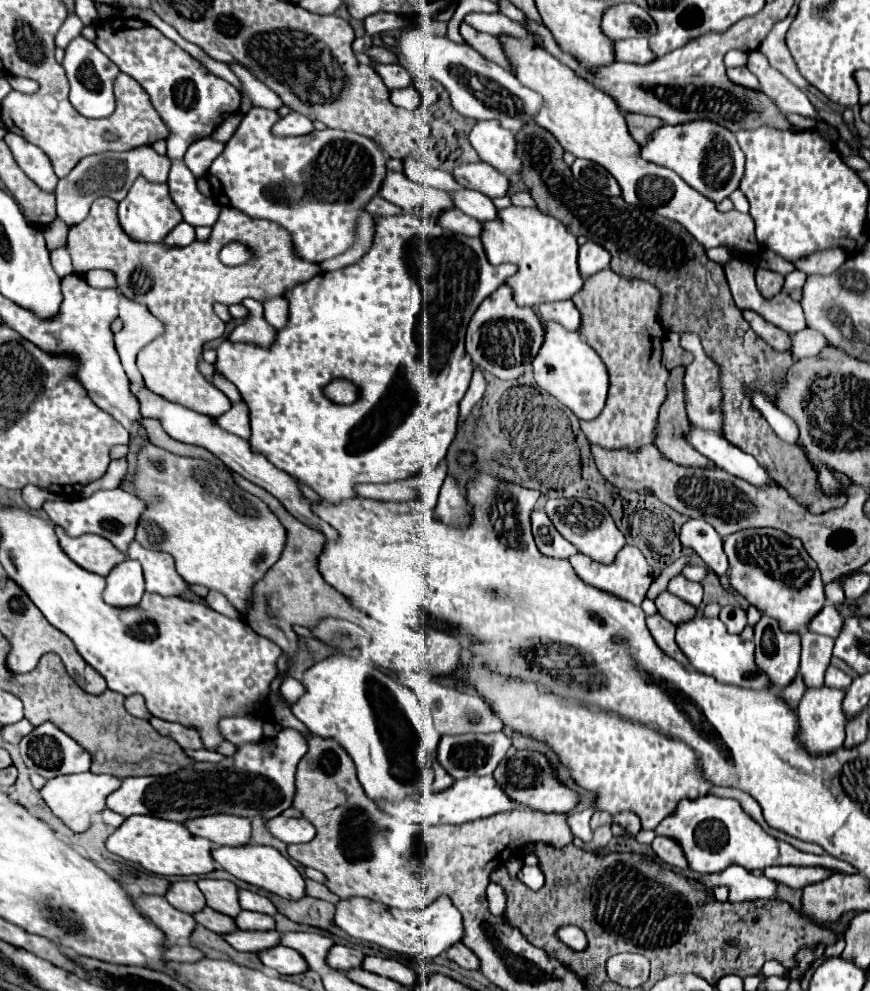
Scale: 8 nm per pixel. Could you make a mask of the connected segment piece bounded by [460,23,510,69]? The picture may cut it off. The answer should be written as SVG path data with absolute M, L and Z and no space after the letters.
M460 25L460 35L464 41L468 41L478 53L484 53L484 57L488 57L490 61L498 63L498 65L504 65L506 69L510 69L508 65L508 59L504 57L504 51L502 51L502 45L498 41L498 37L492 37L488 33L480 33L476 29L472 29L470 25Z

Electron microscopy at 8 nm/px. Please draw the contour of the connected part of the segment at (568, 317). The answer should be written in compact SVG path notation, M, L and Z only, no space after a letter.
M556 301L556 303L542 303L538 307L544 321L560 321L568 331L578 331L580 327L580 313L572 301Z

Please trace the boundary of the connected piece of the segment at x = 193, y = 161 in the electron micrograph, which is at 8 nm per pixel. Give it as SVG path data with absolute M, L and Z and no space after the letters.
M204 137L204 139L200 139L200 141L196 141L188 147L188 153L186 153L184 161L186 161L188 169L192 173L196 173L196 177L204 177L206 171L210 169L210 165L212 165L212 161L222 151L224 151L224 143L220 143L212 137Z

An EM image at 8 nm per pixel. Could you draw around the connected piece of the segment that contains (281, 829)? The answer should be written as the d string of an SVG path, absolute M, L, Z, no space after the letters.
M278 815L266 823L266 829L270 831L272 837L284 841L284 843L308 843L314 839L316 829L310 821L304 817L300 819L290 819L284 815Z

